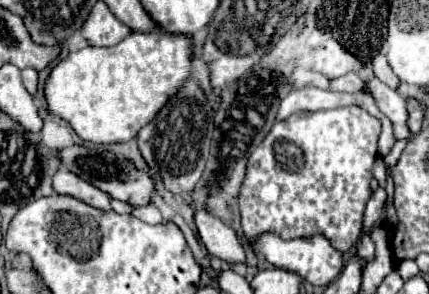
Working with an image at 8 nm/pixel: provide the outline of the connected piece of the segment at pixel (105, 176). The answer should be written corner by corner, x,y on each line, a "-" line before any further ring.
72,145
72,147
58,149
56,155
68,171
76,173
80,179
102,189
110,197
130,203
132,207
148,203
150,193
154,193
154,181
152,181
150,173
146,169
144,171
136,169
128,159
122,159
120,155
114,155
114,153
108,153
108,151
90,151
90,147
84,147
84,145

